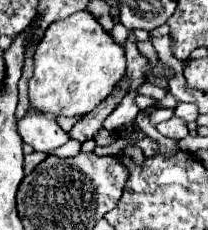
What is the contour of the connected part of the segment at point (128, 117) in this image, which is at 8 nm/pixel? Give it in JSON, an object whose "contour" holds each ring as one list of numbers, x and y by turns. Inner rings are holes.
{"contour":[[138,89,134,91,134,93,130,93,130,95,126,95,122,101,120,101,120,105,106,117,106,121,104,121,104,129,108,129,108,131,114,131,114,129,118,129,118,127,124,127,124,125,128,125,128,123,132,123,134,119,136,119,136,115,138,115,138,107,136,107,136,103,134,103,134,97,138,95]]}

